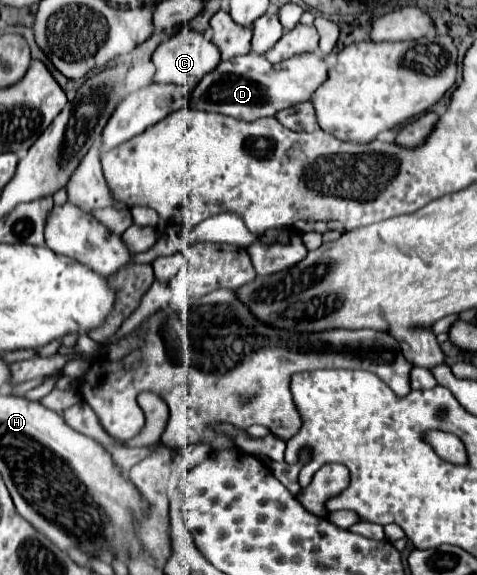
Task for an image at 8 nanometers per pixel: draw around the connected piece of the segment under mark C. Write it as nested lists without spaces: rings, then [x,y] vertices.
[[[182,26],[174,36],[164,40],[152,54],[152,62],[156,66],[154,82],[172,82],[186,88],[192,88],[200,82],[202,76],[206,76],[210,70],[214,70],[220,62],[220,50],[214,46],[210,38],[206,38],[202,32],[196,32],[188,26]]]

